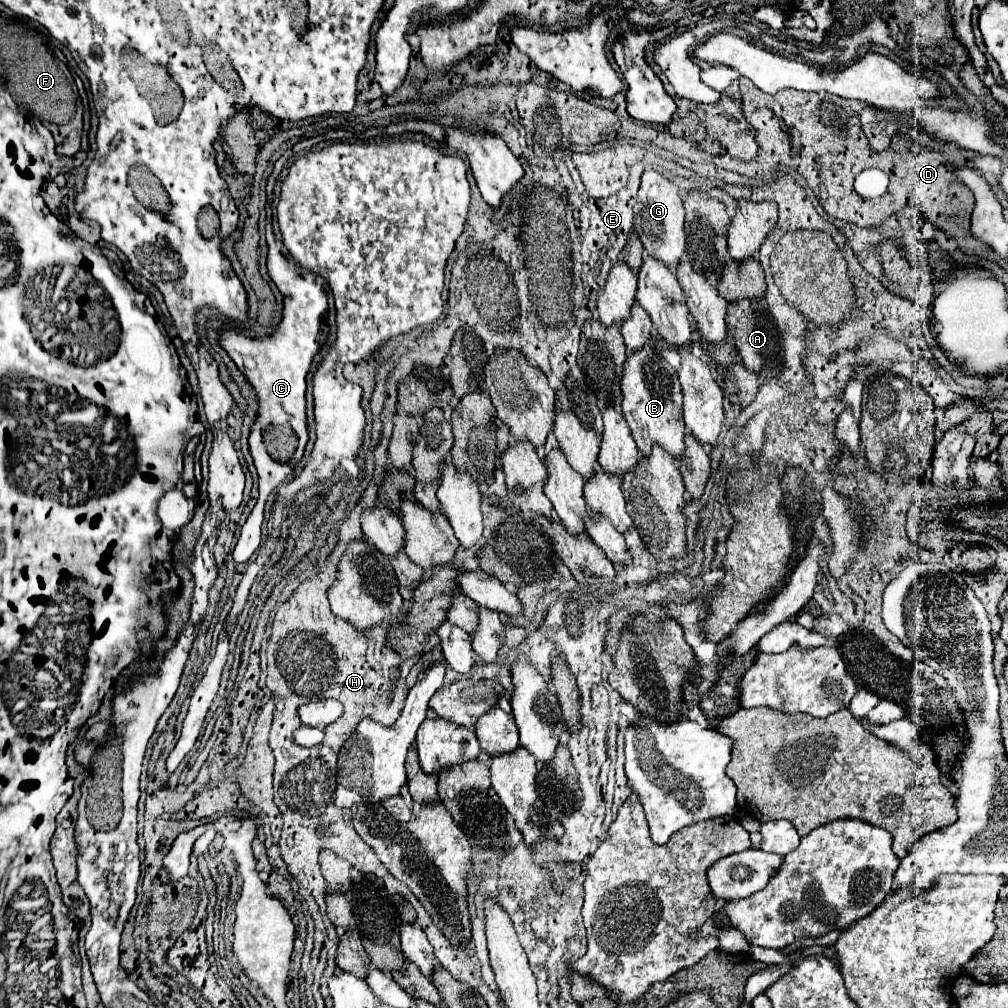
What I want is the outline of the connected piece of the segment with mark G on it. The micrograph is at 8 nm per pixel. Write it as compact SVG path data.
M647 169L641 175L639 197L635 203L635 231L643 243L645 255L653 255L653 259L661 259L669 269L675 269L685 255L685 229L683 229L683 201L679 197L679 189L665 179L655 169Z

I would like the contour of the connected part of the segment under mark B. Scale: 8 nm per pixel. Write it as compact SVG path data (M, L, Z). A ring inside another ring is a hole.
M649 345L637 353L631 353L625 361L621 391L623 415L641 455L649 457L653 445L659 445L679 459L681 453L685 453L685 421L681 415L683 395L677 373L671 369L671 365Z

